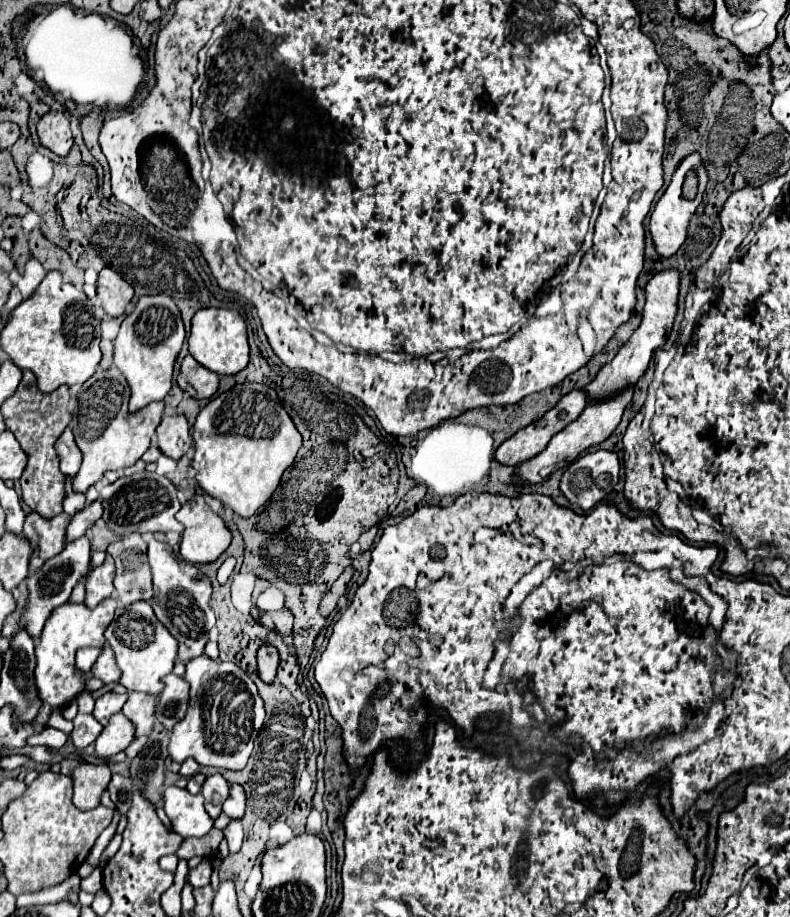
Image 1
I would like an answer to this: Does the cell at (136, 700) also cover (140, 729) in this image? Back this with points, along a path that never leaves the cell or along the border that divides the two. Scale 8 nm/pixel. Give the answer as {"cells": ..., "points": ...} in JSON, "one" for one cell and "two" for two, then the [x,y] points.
{"cells":"one","points":[[141,715]]}

